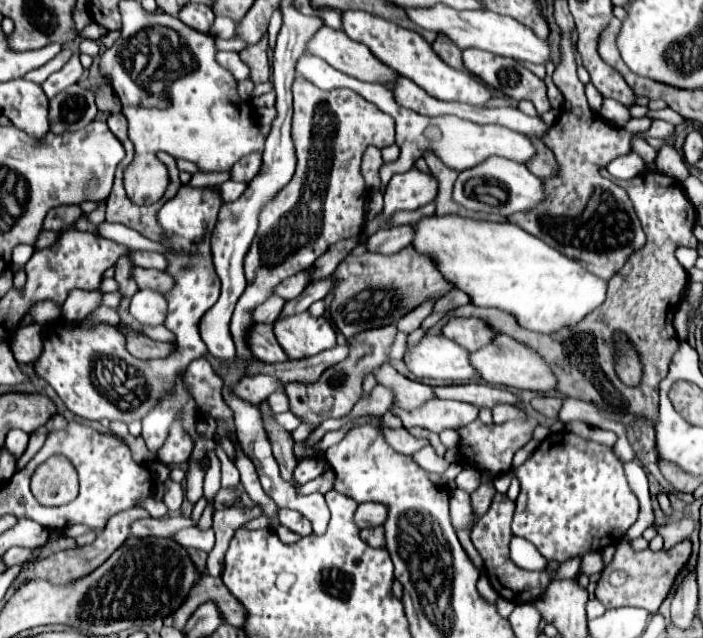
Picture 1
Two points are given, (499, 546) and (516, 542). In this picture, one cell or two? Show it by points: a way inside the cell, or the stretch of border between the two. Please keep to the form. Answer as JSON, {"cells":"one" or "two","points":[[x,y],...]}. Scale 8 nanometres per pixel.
{"cells":"two","points":[[513,536],[510,540],[510,559],[518,567],[520,567],[521,569],[526,569],[528,571],[542,571],[547,568],[548,562]]}

